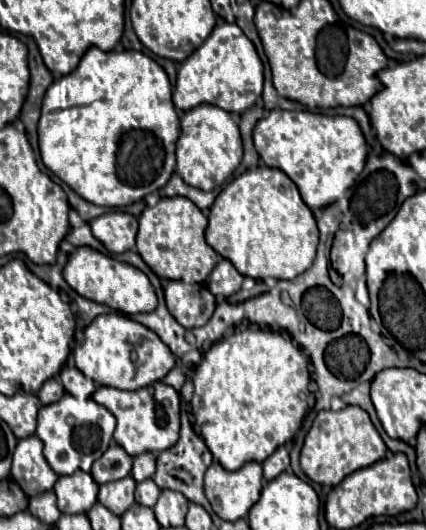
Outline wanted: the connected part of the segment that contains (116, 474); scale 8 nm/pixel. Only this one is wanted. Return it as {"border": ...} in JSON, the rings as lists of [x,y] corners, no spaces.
{"border":[[[112,443],[108,451],[92,465],[90,475],[96,479],[96,483],[104,485],[110,481],[124,479],[126,475],[130,475],[130,469],[132,469],[132,457],[122,447]]]}

